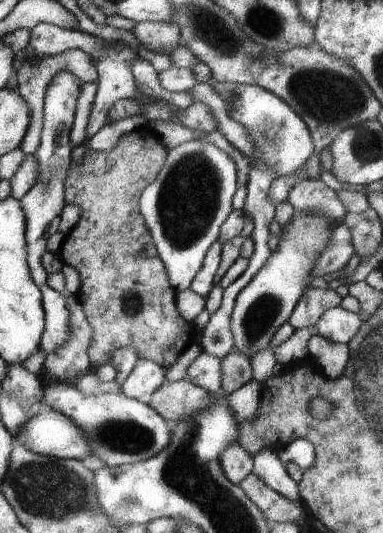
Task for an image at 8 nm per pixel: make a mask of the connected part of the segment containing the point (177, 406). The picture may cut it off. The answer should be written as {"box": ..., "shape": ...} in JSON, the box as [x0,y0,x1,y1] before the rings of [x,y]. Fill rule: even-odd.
{"box":[144,377,210,421],"shape":[[[184,377],[173,383],[162,382],[144,401],[165,420],[184,421],[186,417],[192,417],[192,413],[210,405],[210,392]]]}

